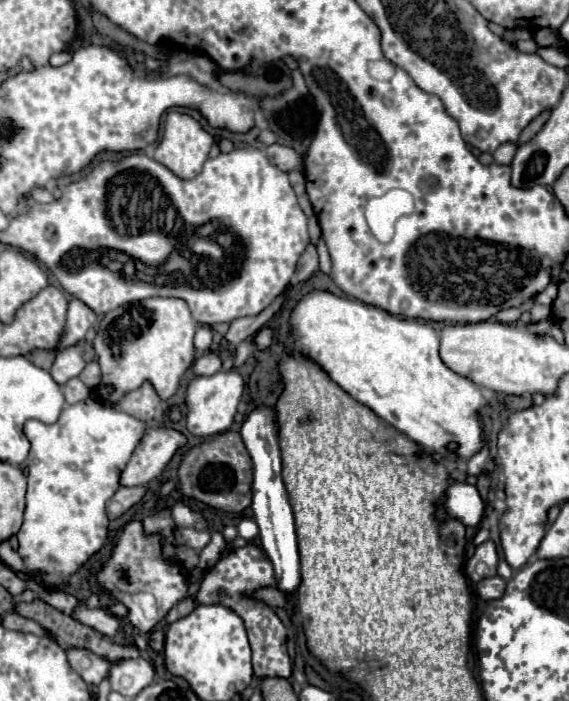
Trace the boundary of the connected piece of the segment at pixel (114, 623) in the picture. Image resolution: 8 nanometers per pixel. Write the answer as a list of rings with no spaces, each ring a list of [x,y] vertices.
[[[79,603],[79,607],[75,609],[73,617],[77,621],[93,627],[95,631],[111,637],[111,639],[119,635],[119,627],[121,627],[119,619],[115,615],[111,615],[109,611],[105,611],[105,609],[99,609],[99,607],[97,609],[89,609],[85,603]]]

